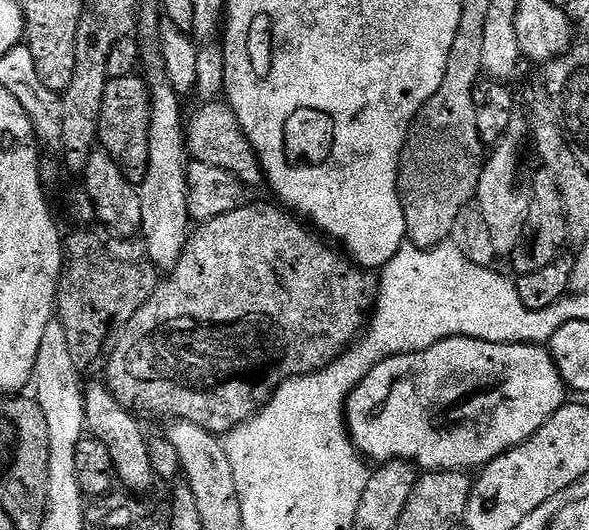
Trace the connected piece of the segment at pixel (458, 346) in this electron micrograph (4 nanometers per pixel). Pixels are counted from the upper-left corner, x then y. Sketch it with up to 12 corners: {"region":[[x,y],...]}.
{"region":[[444,339],[345,406],[377,465],[484,468],[567,386],[536,343]]}

